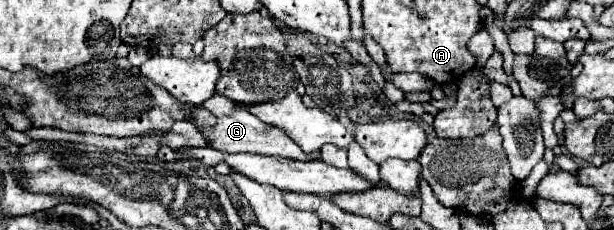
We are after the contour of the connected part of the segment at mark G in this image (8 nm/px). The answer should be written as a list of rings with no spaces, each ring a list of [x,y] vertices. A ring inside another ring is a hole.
[[[214,94],[212,98],[206,100],[206,104],[192,106],[192,104],[182,104],[182,108],[190,114],[194,108],[206,108],[210,114],[216,116],[216,126],[200,126],[196,118],[188,118],[188,122],[196,124],[202,132],[202,136],[208,140],[208,146],[222,150],[222,152],[252,152],[252,154],[266,154],[266,156],[282,156],[282,158],[292,158],[292,160],[308,160],[308,156],[292,142],[284,132],[280,132],[276,126],[260,122],[254,114],[250,114],[244,106],[238,106],[230,98],[224,98],[220,94]]]

